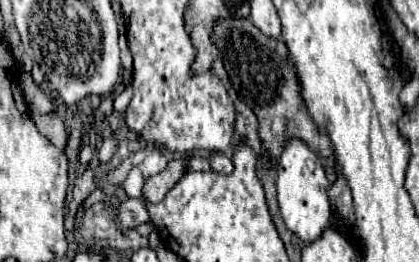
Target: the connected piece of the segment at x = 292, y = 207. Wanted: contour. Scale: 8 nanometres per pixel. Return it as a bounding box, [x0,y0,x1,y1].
[277,139,331,243]

